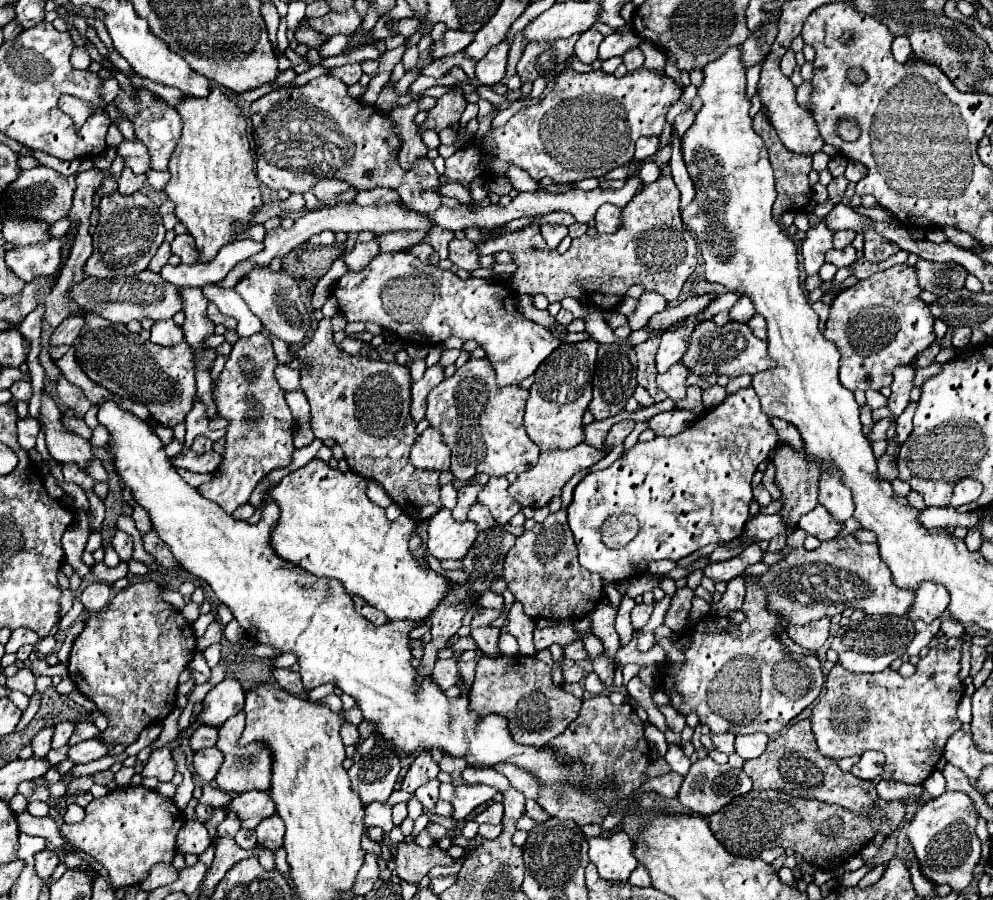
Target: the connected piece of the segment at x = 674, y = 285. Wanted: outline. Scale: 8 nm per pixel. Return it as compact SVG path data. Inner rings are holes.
M662 167L658 181L644 185L644 189L624 207L624 223L612 235L582 235L572 241L572 247L560 255L550 249L538 225L530 225L522 231L490 239L478 245L481 256L508 251L512 253L518 271L512 275L512 287L516 293L546 295L550 303L574 297L612 311L624 299L628 287L642 285L644 291L660 293L668 303L676 301L684 283L696 269L696 241L688 237L688 231L680 219L680 191L670 177L670 167Z

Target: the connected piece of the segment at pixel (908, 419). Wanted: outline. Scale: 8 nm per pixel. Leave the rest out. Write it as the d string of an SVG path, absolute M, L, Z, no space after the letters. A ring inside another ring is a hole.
M910 403L906 407L906 411L898 417L898 427L896 427L896 443L898 445L902 445L908 439L910 431L912 431L912 415L914 415L914 409L916 409L916 403Z

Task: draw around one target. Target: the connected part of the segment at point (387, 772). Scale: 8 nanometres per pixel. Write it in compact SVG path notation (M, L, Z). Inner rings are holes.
M376 743L358 763L348 769L352 789L360 793L362 803L384 803L394 791L398 773L400 757L386 743Z

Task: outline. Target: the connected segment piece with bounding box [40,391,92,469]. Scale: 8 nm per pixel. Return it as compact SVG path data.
M42 391L42 405L40 405L40 419L44 425L44 437L50 455L58 463L78 463L80 467L88 467L92 459L92 447L86 439L78 437L76 433L68 431L62 425L62 411L58 403L50 397L50 393Z

